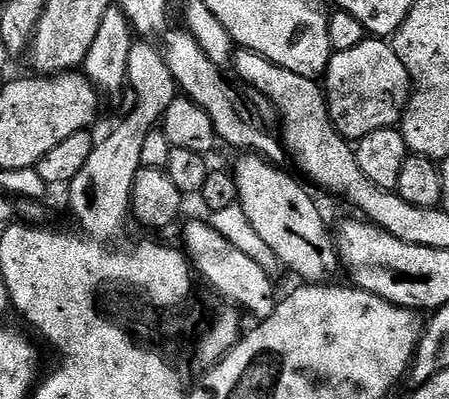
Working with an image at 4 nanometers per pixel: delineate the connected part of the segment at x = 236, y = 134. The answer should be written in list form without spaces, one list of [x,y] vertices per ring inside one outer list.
[[[178,28],[171,29],[164,35],[163,45],[161,44],[163,58],[169,71],[173,71],[173,79],[179,84],[180,90],[189,100],[197,103],[197,107],[201,107],[201,111],[205,111],[209,119],[213,119],[213,131],[216,138],[222,144],[224,141],[235,149],[243,149],[239,151],[264,157],[269,162],[282,162],[285,157],[282,140],[276,134],[274,137],[274,132],[260,128],[258,124],[247,125],[238,103],[235,102],[235,93],[231,90],[230,83],[219,74],[222,73],[220,66],[214,65],[205,55],[205,51],[197,47],[197,39],[193,39],[193,35],[187,32],[186,28]]]

